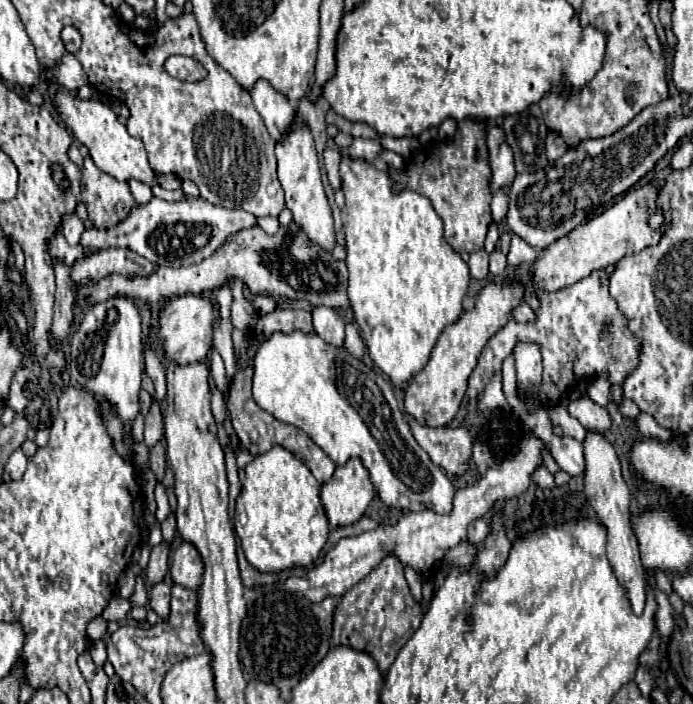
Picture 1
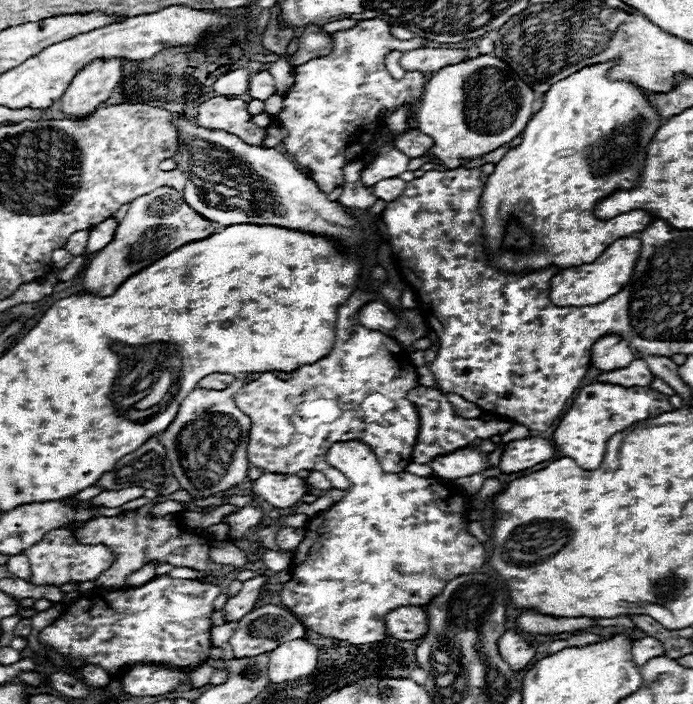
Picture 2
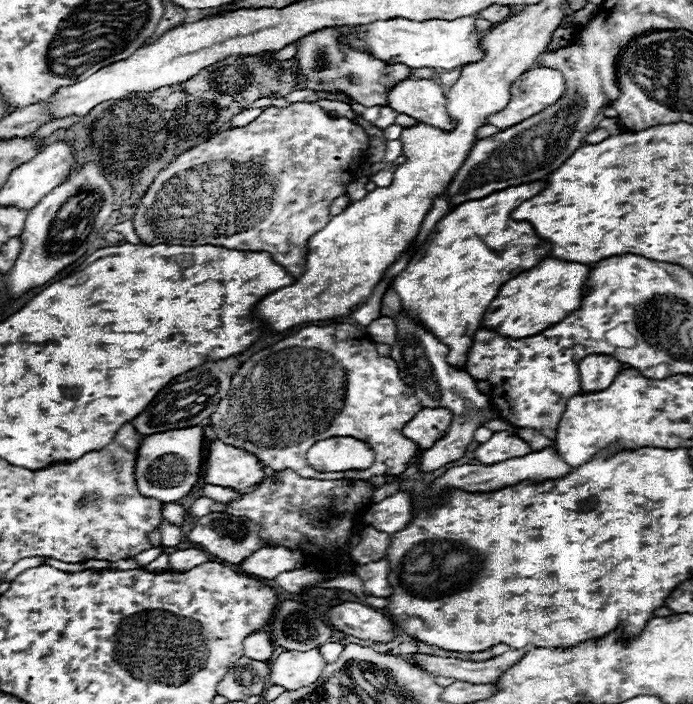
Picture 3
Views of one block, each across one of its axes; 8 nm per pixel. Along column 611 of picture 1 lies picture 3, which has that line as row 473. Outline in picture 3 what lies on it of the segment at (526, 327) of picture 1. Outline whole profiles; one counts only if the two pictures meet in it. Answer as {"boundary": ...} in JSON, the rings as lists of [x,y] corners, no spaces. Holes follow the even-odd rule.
{"boundary":[[[330,324],[302,328],[296,334],[248,358],[232,376],[228,394],[220,400],[216,412],[210,416],[210,426],[214,428],[218,440],[254,454],[262,466],[268,466],[274,472],[292,470],[302,478],[368,480],[370,476],[402,474],[406,470],[406,462],[418,452],[418,446],[402,434],[402,428],[420,408],[422,406],[414,390],[400,378],[398,364],[388,356],[380,356],[372,340],[362,330],[358,330],[356,324]],[[332,436],[352,436],[368,442],[368,446],[372,446],[376,452],[374,464],[368,470],[348,472],[318,472],[308,466],[304,458],[308,446],[320,438]]]}

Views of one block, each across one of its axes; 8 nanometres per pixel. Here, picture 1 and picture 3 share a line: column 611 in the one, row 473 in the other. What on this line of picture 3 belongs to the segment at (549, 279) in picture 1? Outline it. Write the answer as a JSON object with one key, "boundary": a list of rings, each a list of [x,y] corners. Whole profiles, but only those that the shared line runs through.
{"boundary":[[[216,440],[210,446],[204,478],[214,486],[242,490],[258,484],[264,478],[264,472],[260,460],[254,454]]]}

